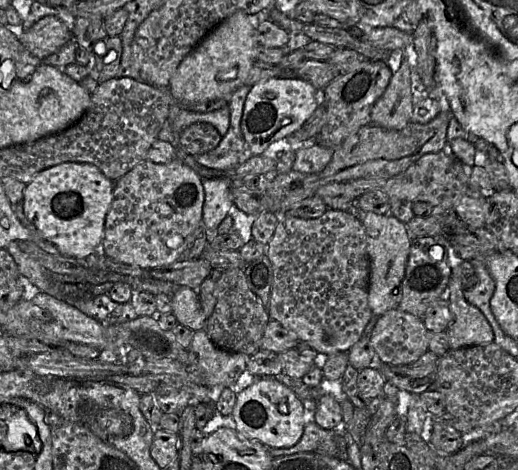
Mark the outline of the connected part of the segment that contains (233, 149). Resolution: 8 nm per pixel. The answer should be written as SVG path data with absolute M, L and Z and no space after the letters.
M242 86L231 96L227 105L230 111L230 126L227 133L222 136L219 145L213 150L193 155L194 160L201 166L229 173L230 170L245 162L245 139L241 130L246 98L252 86Z

